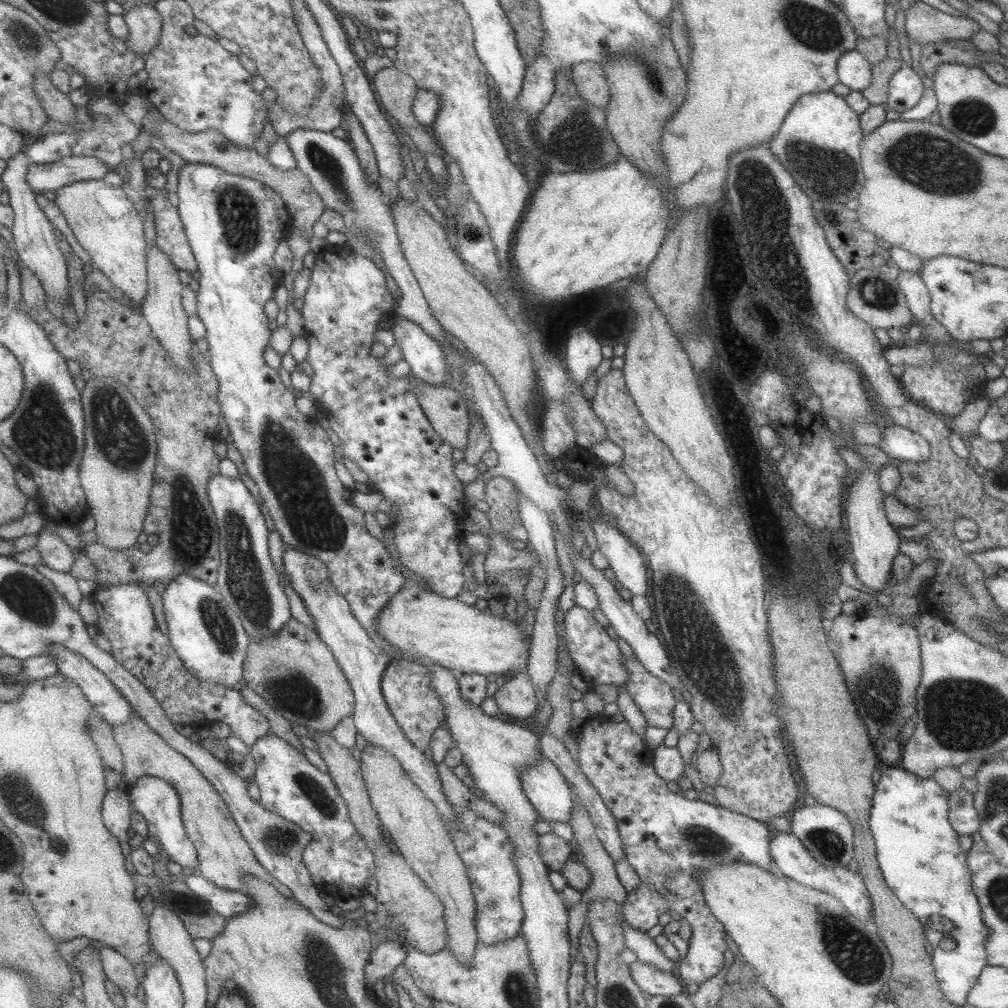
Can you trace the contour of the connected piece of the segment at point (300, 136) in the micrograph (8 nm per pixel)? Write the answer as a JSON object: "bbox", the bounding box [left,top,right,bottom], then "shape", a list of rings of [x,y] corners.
{"bbox":[285,128,467,397],"shape":[[[297,128],[285,137],[296,159],[297,167],[307,174],[313,184],[313,188],[318,192],[318,196],[326,204],[326,208],[332,208],[336,214],[342,214],[345,233],[349,234],[355,230],[370,230],[370,232],[376,234],[376,246],[381,250],[388,272],[396,281],[400,292],[402,292],[402,298],[400,300],[396,299],[393,306],[396,318],[405,318],[415,322],[424,329],[428,336],[442,345],[444,353],[446,353],[445,361],[449,372],[448,385],[464,397],[465,364],[467,362],[464,360],[463,354],[452,346],[448,338],[446,338],[447,330],[434,318],[429,302],[411,272],[408,261],[404,258],[396,225],[394,225],[394,219],[392,219],[392,208],[390,204],[382,201],[378,181],[371,182],[363,174],[352,143],[347,138],[342,139],[334,136],[331,132],[309,128]]]}

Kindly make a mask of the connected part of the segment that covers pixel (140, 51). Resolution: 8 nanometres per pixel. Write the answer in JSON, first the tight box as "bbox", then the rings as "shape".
{"bbox":[123,4,163,56],"shape":[[[140,4],[123,16],[129,30],[124,41],[138,56],[147,55],[163,33],[163,19],[155,8],[154,4]]]}

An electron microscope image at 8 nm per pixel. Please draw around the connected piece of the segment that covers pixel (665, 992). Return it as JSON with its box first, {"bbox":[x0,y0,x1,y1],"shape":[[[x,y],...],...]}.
{"bbox":[629,960,684,996],"shape":[[[638,960],[629,964],[629,970],[634,982],[652,996],[674,996],[682,993],[684,984],[677,974],[660,972],[658,968],[648,966]]]}

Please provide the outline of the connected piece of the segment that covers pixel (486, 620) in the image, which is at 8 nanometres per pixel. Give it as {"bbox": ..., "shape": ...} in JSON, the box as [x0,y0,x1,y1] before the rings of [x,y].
{"bbox":[375,573,531,675],"shape":[[[403,573],[406,582],[402,588],[386,603],[377,614],[375,632],[381,635],[391,646],[395,646],[400,654],[417,661],[433,662],[452,672],[461,674],[515,675],[524,665],[527,666],[531,640],[526,639],[526,633],[516,620],[508,620],[492,615],[486,608],[480,611],[475,604],[464,604],[457,598],[446,598],[434,591],[425,589],[418,581],[414,581],[407,573]]]}

